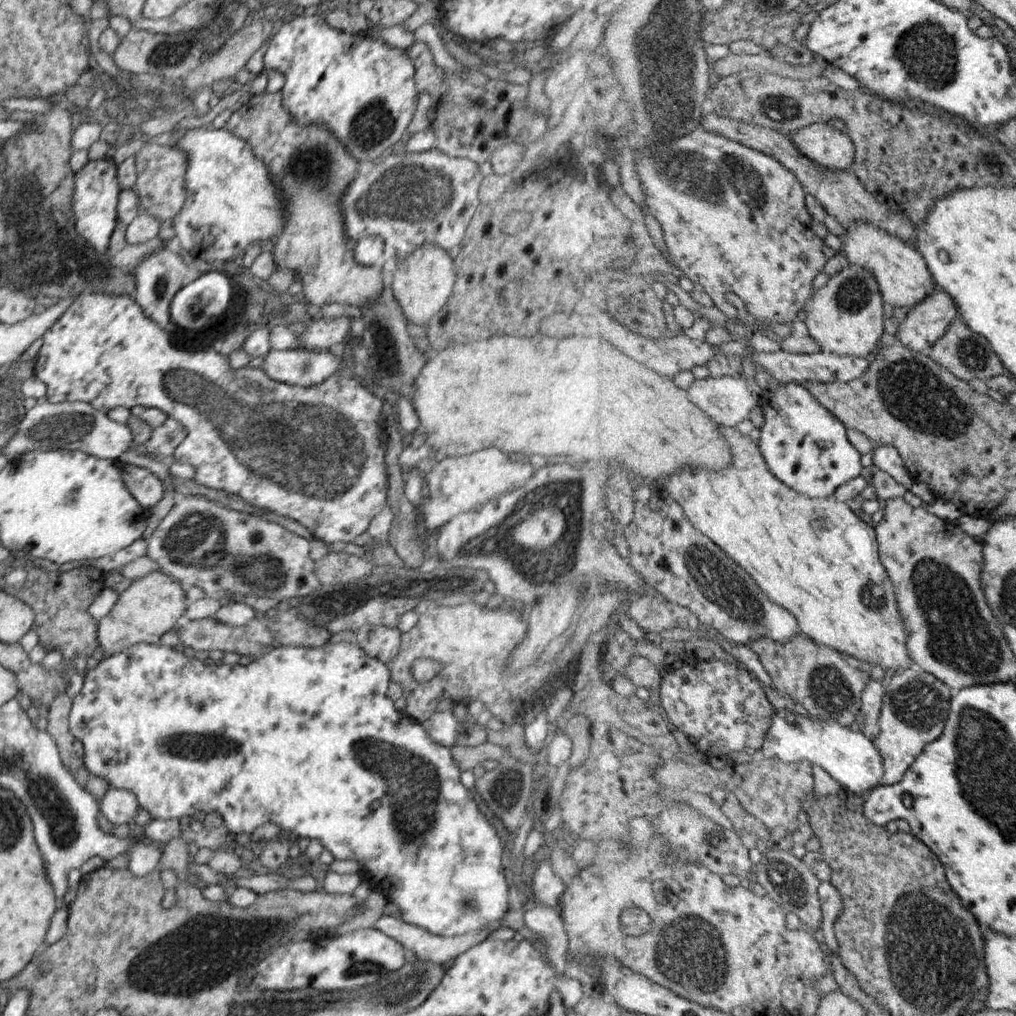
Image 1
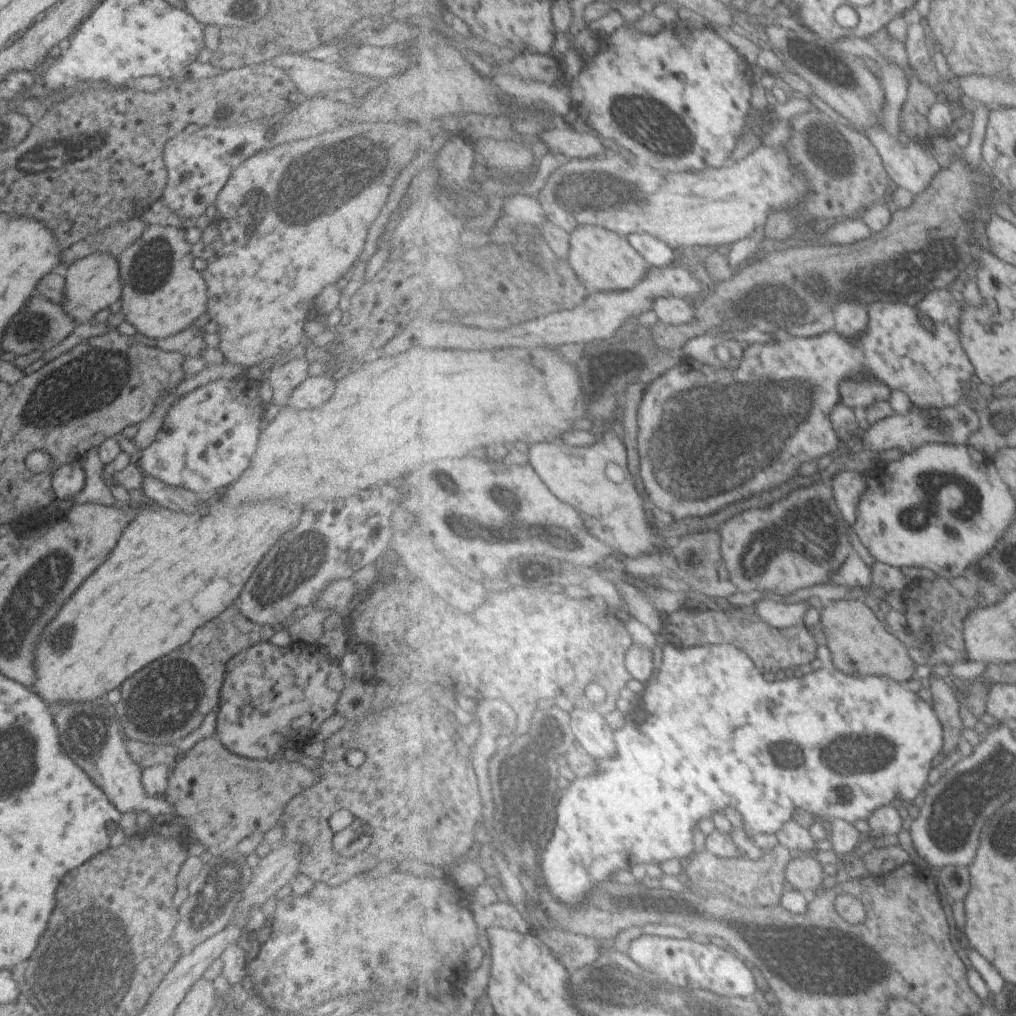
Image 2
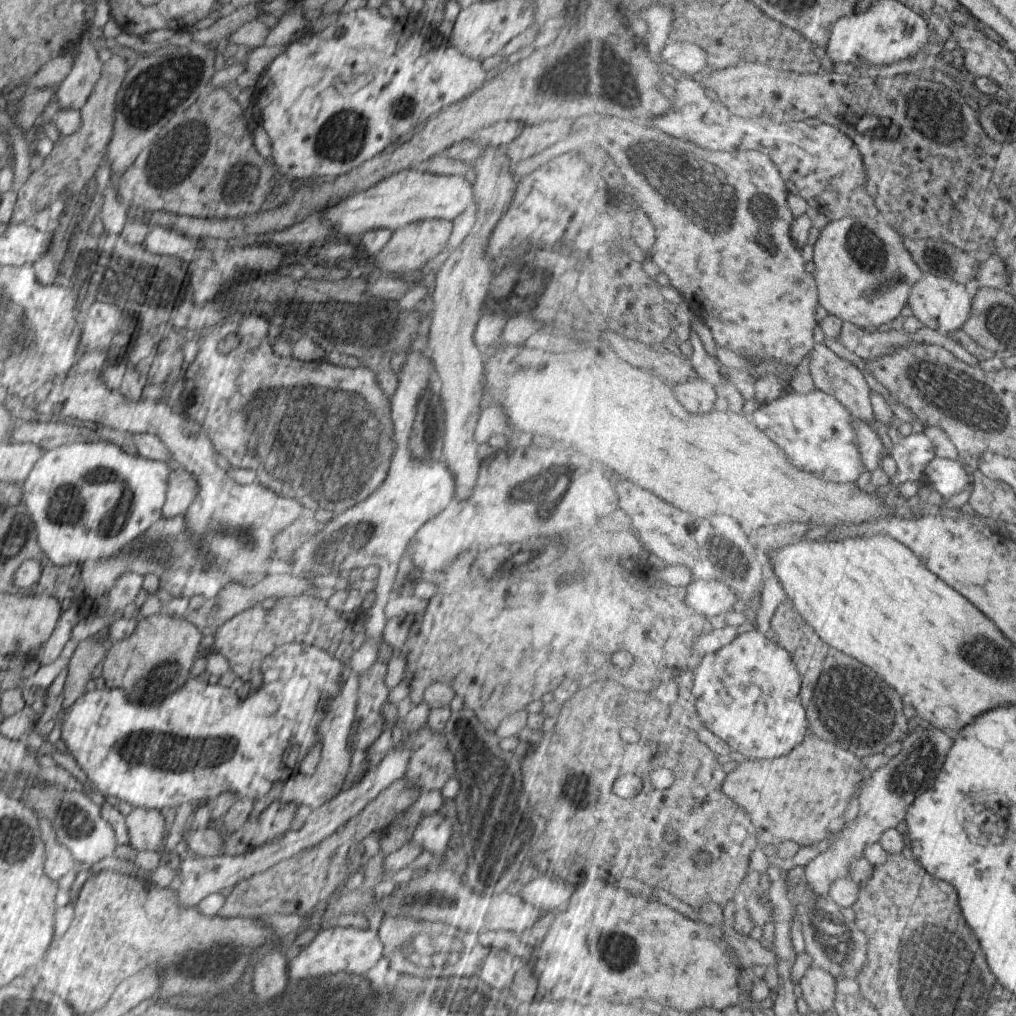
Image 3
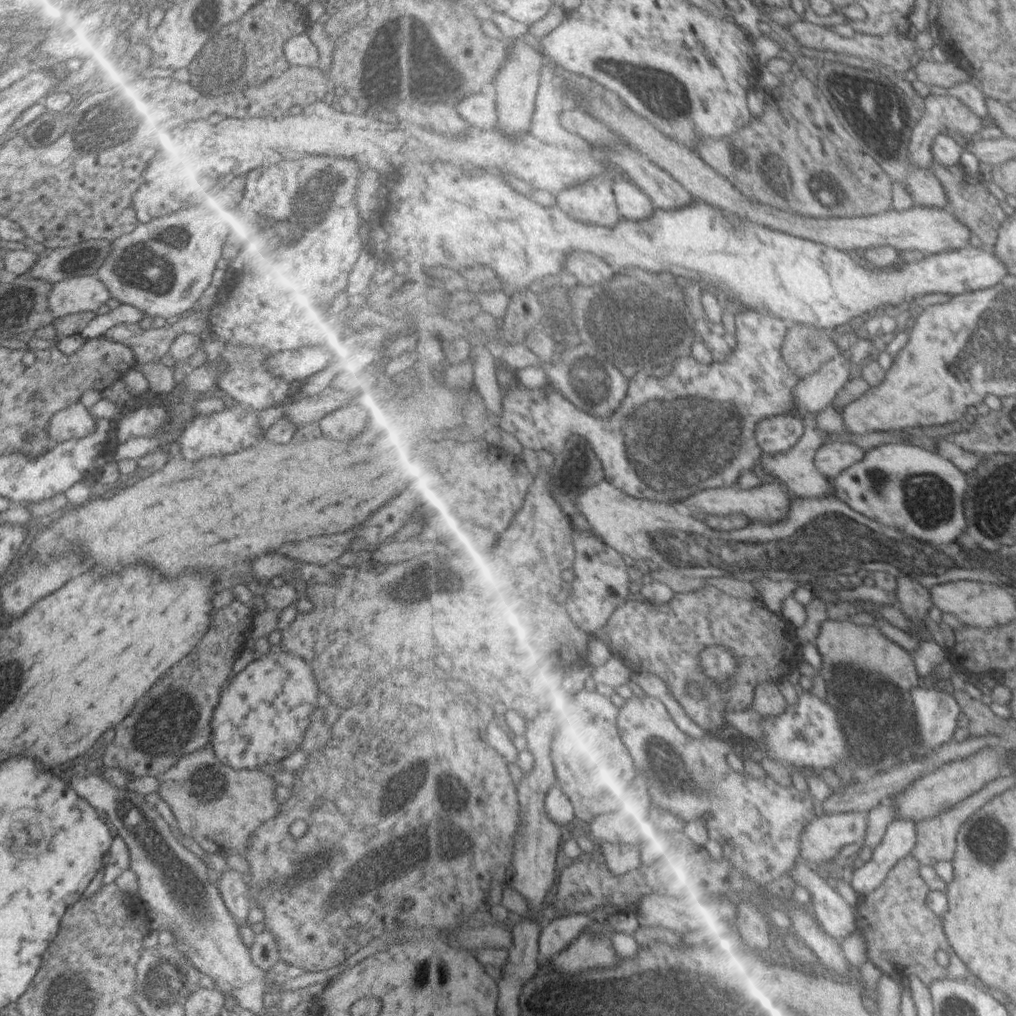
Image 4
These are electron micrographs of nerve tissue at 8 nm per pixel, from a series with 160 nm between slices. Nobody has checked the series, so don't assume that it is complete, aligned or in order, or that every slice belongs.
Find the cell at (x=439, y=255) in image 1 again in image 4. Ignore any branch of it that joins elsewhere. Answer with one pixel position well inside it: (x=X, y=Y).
(x=599, y=202)

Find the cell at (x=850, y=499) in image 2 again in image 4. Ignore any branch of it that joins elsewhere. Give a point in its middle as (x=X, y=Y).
(x=796, y=469)

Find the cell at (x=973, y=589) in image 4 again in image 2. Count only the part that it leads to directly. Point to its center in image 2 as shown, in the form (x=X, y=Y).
(x=1001, y=633)

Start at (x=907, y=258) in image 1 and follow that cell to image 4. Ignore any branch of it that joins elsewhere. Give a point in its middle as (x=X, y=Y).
(x=84, y=294)

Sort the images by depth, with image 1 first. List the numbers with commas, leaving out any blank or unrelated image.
1, 2, 3, 4

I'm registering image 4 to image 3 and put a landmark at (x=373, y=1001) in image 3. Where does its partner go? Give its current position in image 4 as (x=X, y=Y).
(x=642, y=1002)

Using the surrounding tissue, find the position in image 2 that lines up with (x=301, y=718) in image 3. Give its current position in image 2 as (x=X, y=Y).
(x=714, y=718)

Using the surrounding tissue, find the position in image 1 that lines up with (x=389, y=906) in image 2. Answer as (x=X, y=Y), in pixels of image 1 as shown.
(x=640, y=915)

